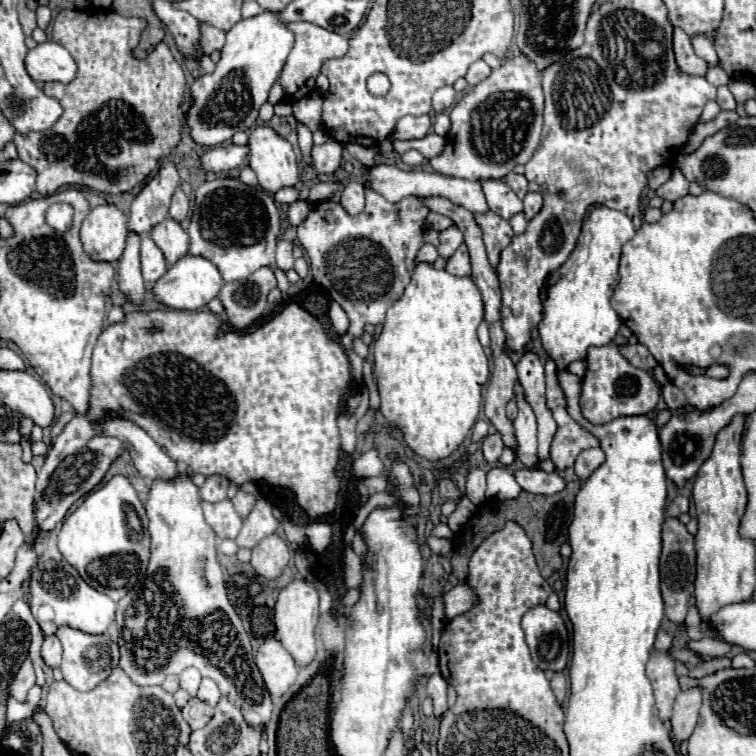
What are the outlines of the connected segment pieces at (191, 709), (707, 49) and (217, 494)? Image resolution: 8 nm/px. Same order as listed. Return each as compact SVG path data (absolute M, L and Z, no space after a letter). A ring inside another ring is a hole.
M191 698L183 708L183 718L189 722L189 726L193 730L203 728L211 720L211 716L213 716L213 708L209 704L201 702L199 698Z
M695 36L693 38L693 48L695 48L695 54L703 60L707 60L709 66L721 66L721 60L711 44L711 40L707 36Z
M209 476L201 486L201 498L207 502L221 502L227 498L229 480L225 476Z

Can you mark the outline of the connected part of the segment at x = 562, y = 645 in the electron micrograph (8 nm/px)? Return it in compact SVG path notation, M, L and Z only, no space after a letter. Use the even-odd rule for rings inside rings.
M535 606L521 620L533 662L543 670L563 670L569 660L569 636L559 612Z

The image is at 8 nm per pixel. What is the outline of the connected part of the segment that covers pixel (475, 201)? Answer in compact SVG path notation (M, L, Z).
M379 164L373 168L367 168L367 176L369 176L369 188L375 190L377 194L381 194L383 198L387 198L389 202L399 202L405 196L443 196L447 200L451 200L453 204L459 204L463 208L471 208L471 212L475 214L483 214L489 212L489 206L485 202L483 196L483 188L481 182L473 182L473 180L463 180L463 178L451 178L451 176L443 176L439 172L425 172L425 170L401 170L397 166L389 166L389 164Z

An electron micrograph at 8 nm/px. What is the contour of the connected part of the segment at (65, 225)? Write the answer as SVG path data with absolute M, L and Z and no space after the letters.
M53 204L46 212L46 222L49 222L51 228L65 232L71 226L71 216L73 208L69 204Z

